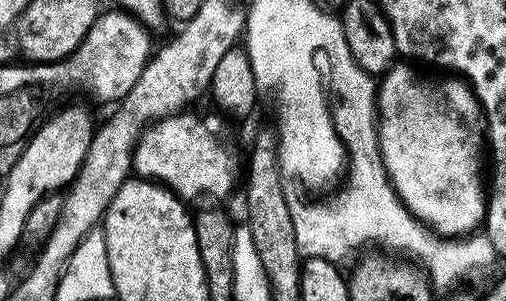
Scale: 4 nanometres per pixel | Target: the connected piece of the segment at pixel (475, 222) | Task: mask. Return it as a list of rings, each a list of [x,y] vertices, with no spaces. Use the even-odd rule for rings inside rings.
[[[406,61],[395,62],[394,66],[381,76],[376,87],[376,98],[378,100],[378,141],[382,150],[383,163],[390,176],[398,198],[409,207],[411,213],[422,220],[427,227],[438,232],[443,237],[466,237],[477,232],[483,226],[486,217],[486,200],[488,198],[487,188],[484,186],[484,171],[482,175],[482,155],[484,159],[484,116],[482,105],[474,96],[474,88],[469,82],[458,77],[446,77],[443,83],[429,83],[426,79],[421,79]]]

